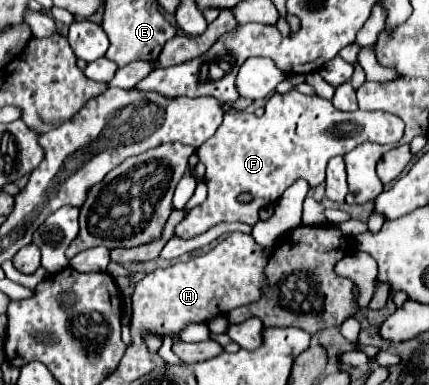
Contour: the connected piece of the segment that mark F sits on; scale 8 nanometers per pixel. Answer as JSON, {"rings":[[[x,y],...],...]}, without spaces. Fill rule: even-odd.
{"rings":[[[299,91],[287,95],[273,93],[265,105],[263,117],[245,111],[225,113],[217,133],[197,149],[201,163],[207,165],[207,199],[187,213],[187,217],[175,227],[175,235],[181,239],[193,239],[221,221],[255,225],[259,221],[259,209],[273,205],[297,179],[307,181],[309,189],[321,185],[331,157],[345,155],[365,141],[397,143],[401,137],[403,121],[393,113],[361,109],[343,113],[335,109],[331,101],[317,95],[303,95]],[[243,191],[255,197],[247,205],[239,205],[237,201],[237,195]]]}

